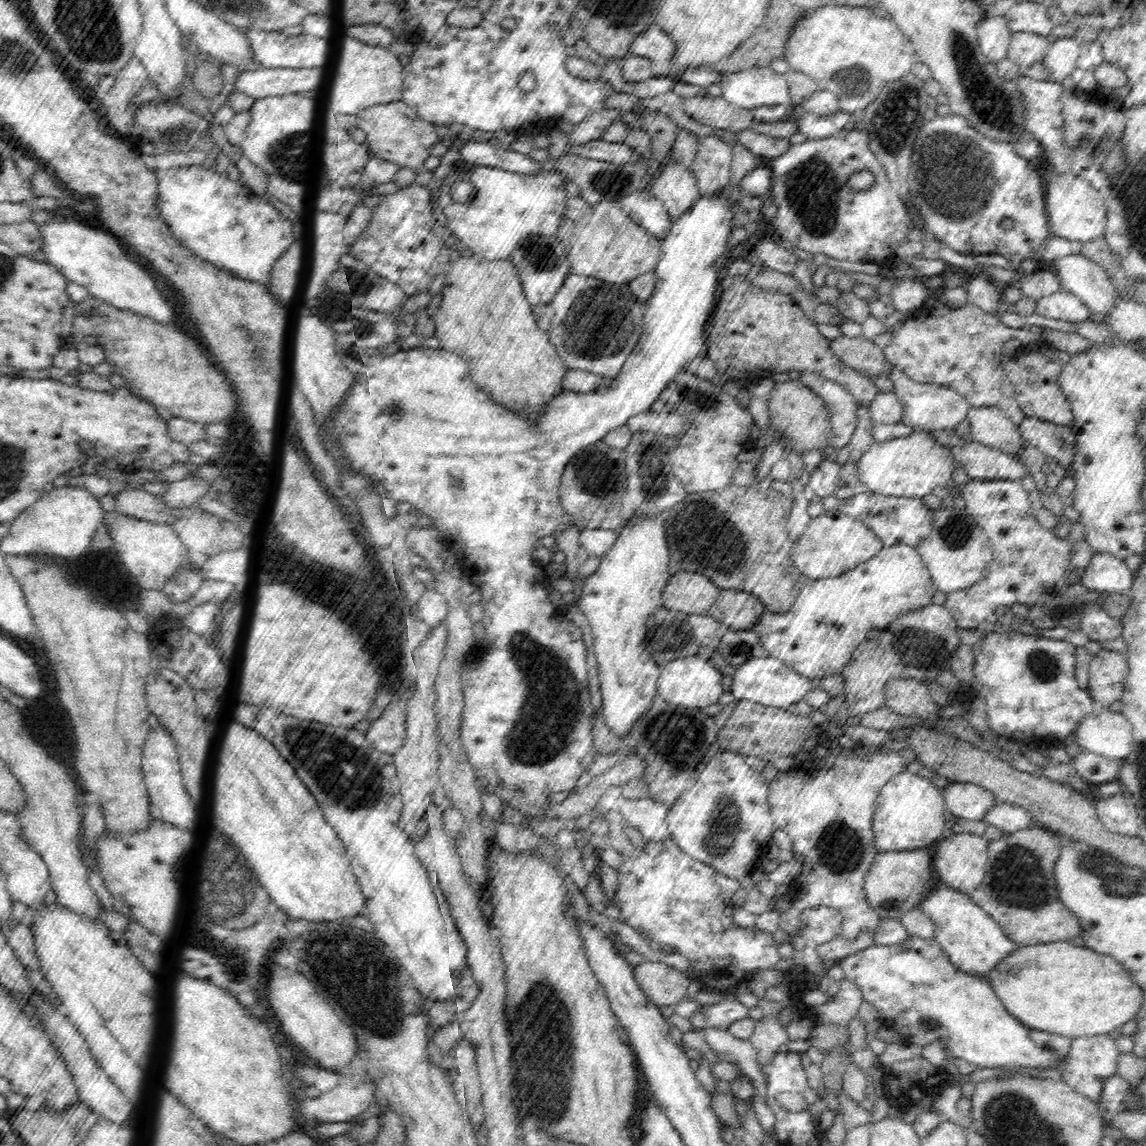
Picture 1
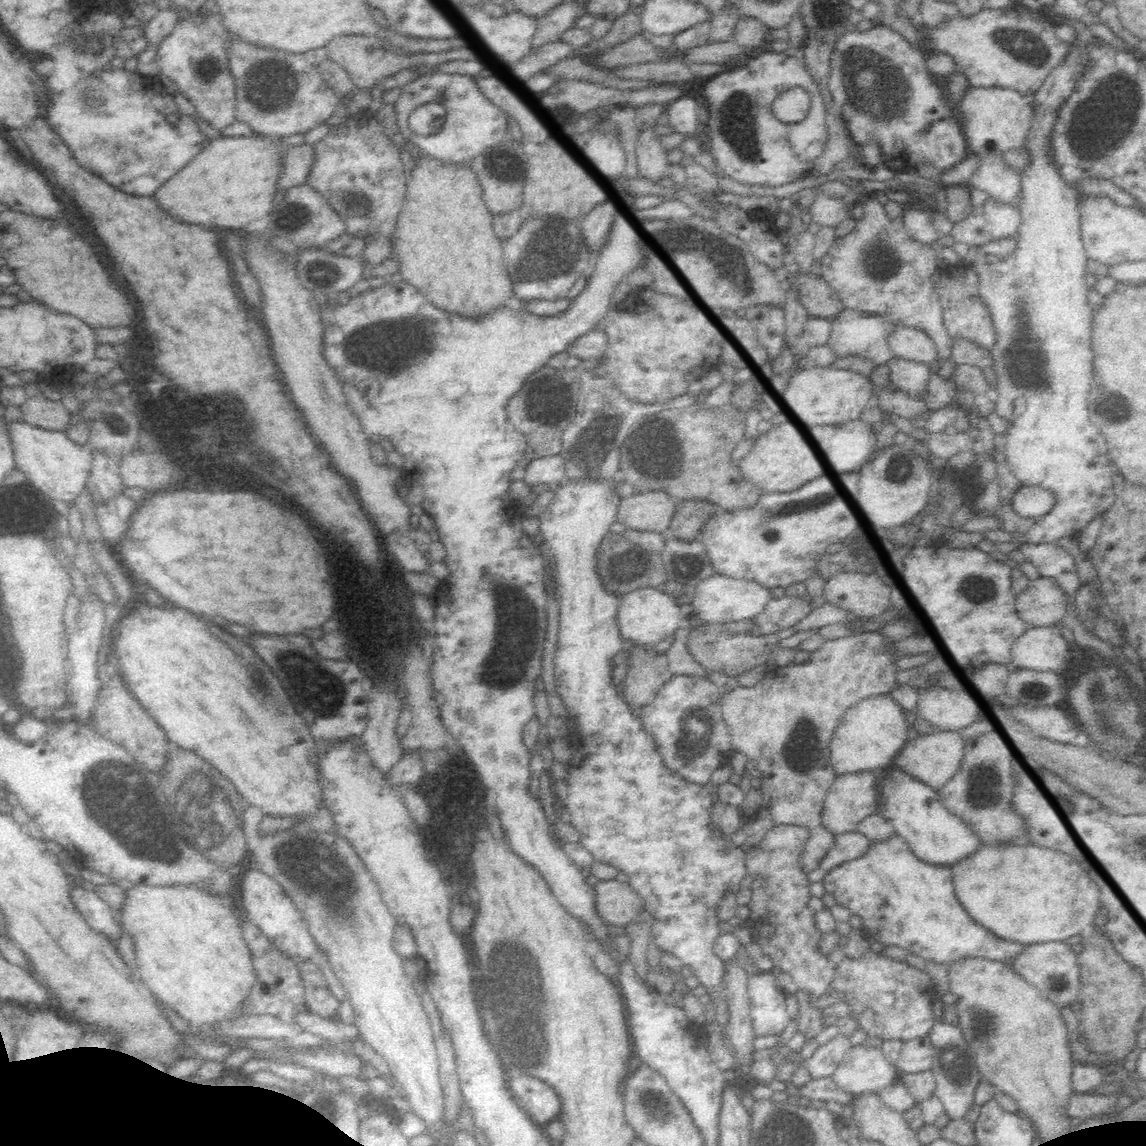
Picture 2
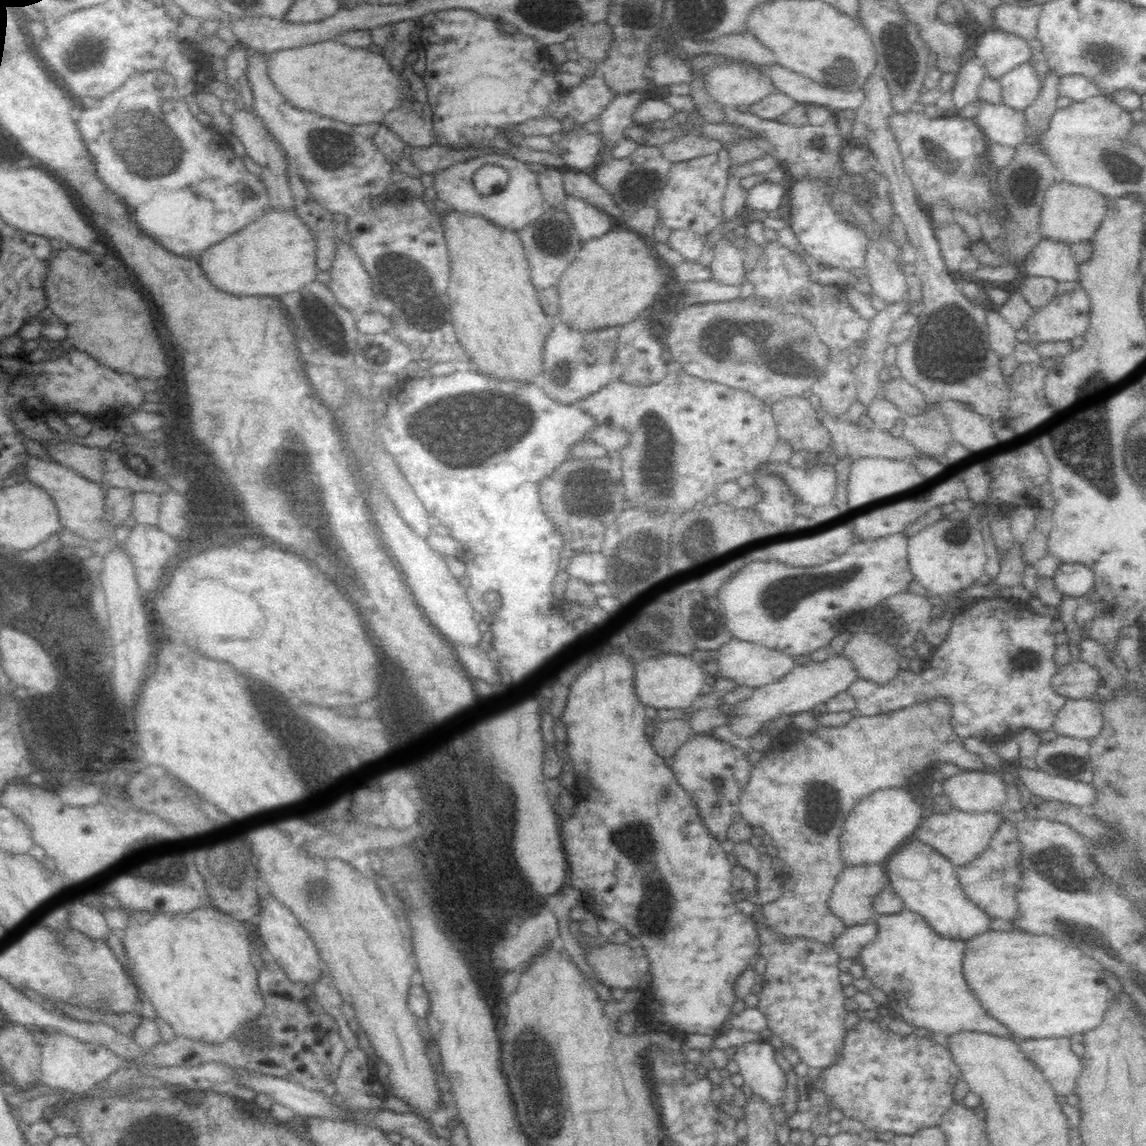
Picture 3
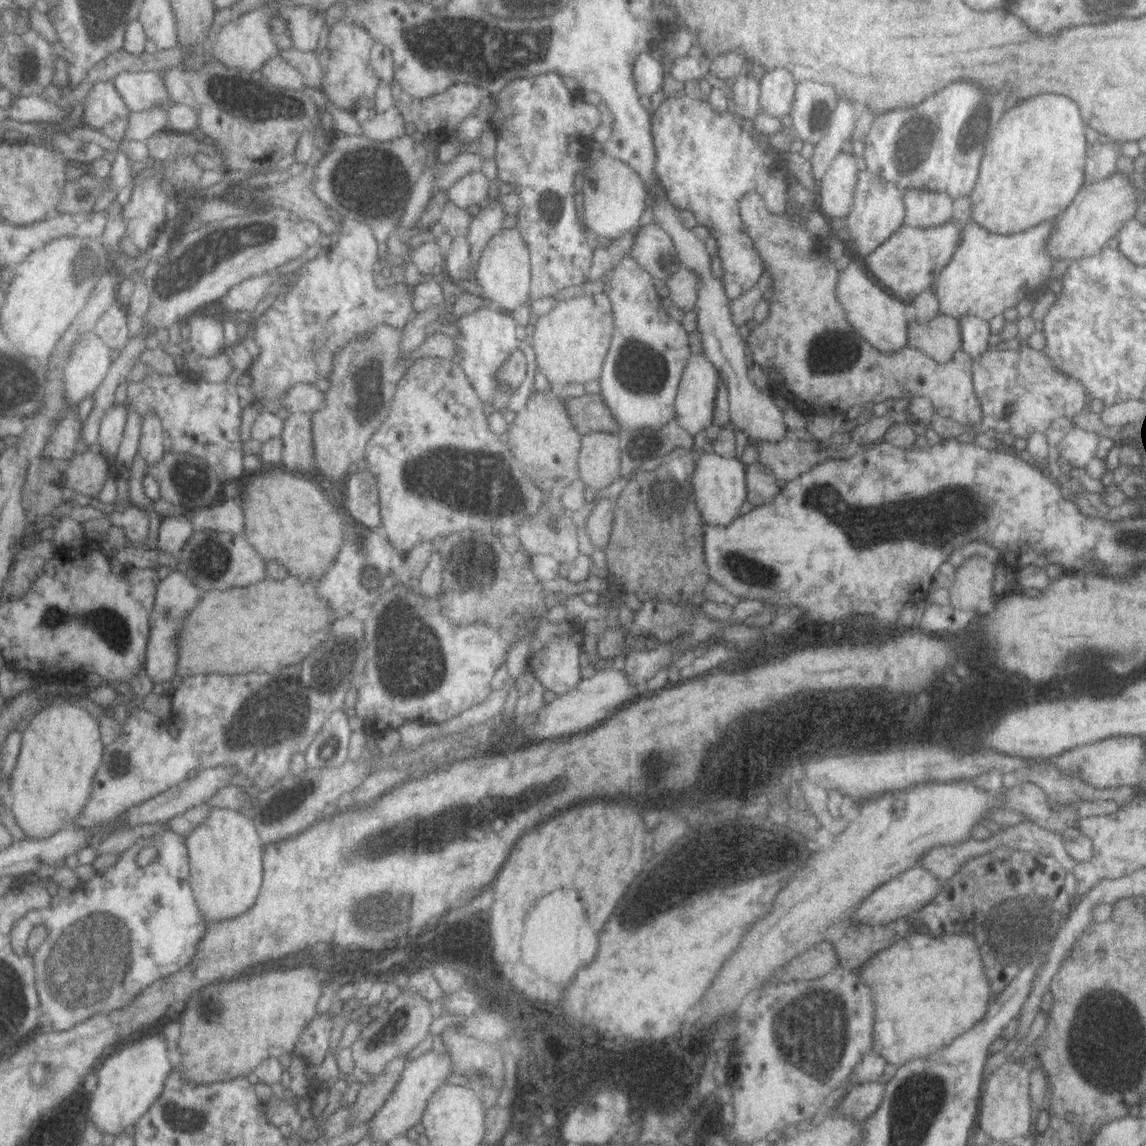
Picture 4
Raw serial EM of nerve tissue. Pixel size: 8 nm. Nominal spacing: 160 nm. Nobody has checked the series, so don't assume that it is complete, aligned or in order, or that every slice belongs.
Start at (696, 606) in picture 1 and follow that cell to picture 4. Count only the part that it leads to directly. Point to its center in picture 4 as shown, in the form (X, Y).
(599, 463)

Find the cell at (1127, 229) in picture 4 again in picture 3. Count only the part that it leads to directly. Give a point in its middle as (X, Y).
(967, 1137)

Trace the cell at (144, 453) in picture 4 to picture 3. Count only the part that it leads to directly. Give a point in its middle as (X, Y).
(683, 148)

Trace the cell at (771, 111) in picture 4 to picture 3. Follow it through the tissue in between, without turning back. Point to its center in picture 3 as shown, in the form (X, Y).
(1082, 718)

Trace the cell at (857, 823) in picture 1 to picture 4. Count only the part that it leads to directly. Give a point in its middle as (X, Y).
(815, 357)

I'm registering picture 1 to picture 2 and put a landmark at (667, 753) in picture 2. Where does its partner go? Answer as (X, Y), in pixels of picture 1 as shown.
(701, 828)

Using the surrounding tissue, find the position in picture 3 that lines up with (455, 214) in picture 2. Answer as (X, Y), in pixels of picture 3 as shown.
(504, 301)

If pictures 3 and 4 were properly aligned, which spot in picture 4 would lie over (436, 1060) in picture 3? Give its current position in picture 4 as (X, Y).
(1052, 759)

